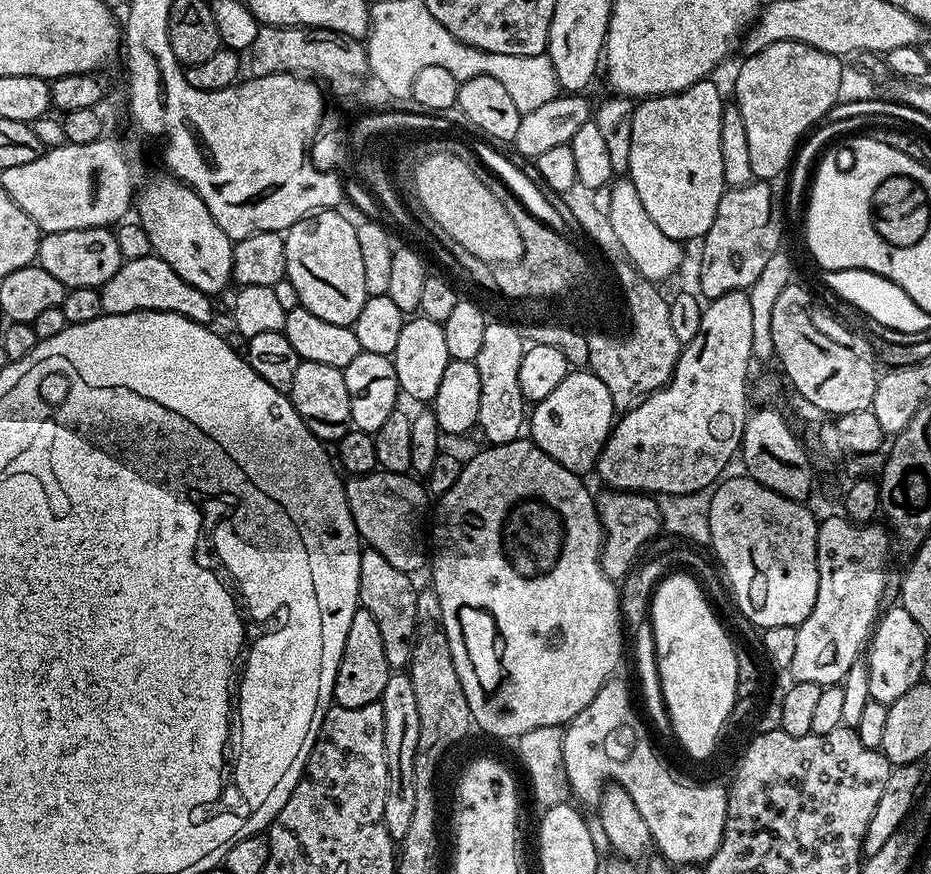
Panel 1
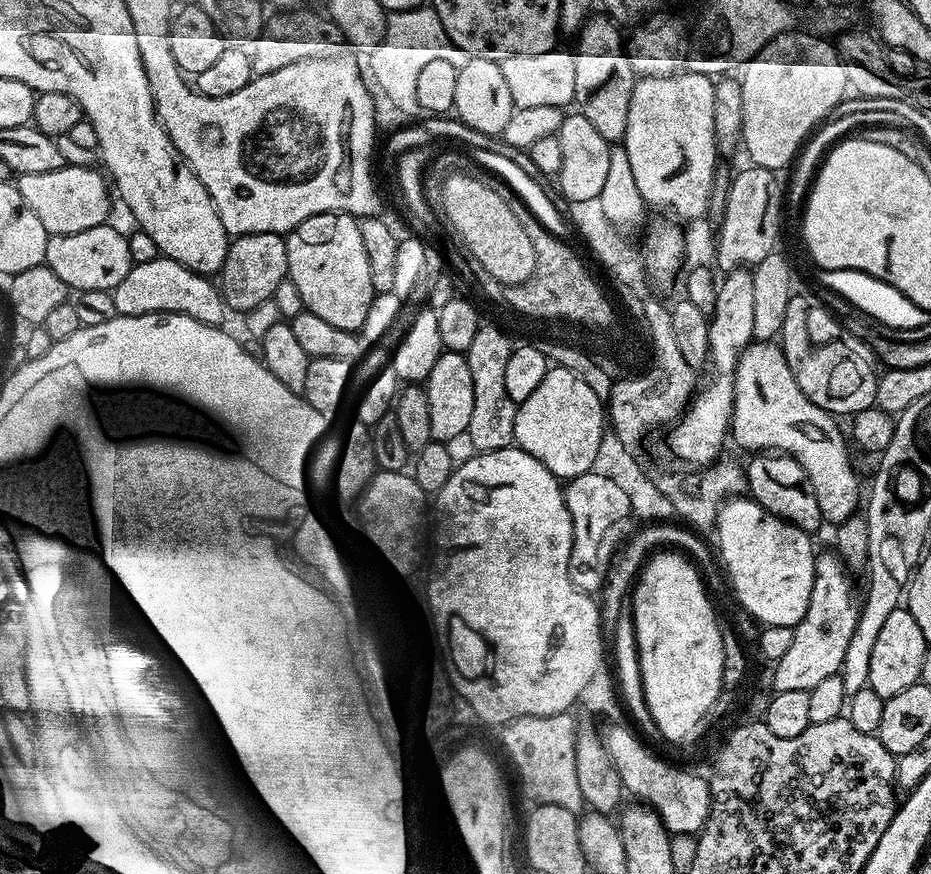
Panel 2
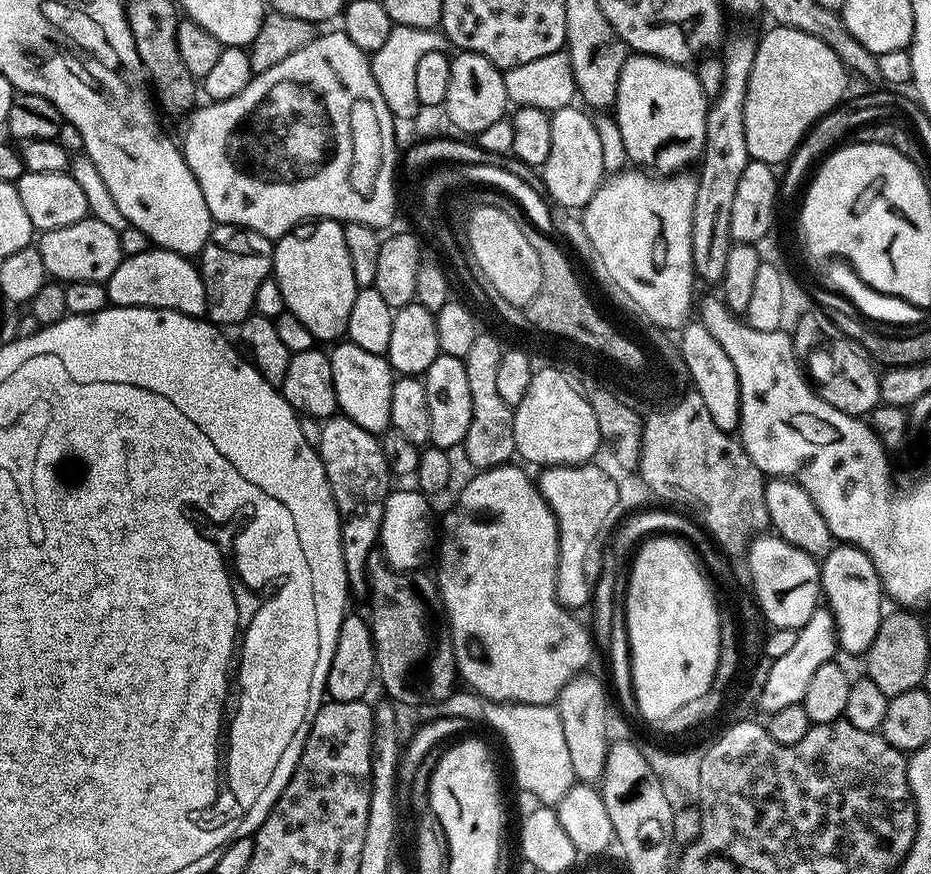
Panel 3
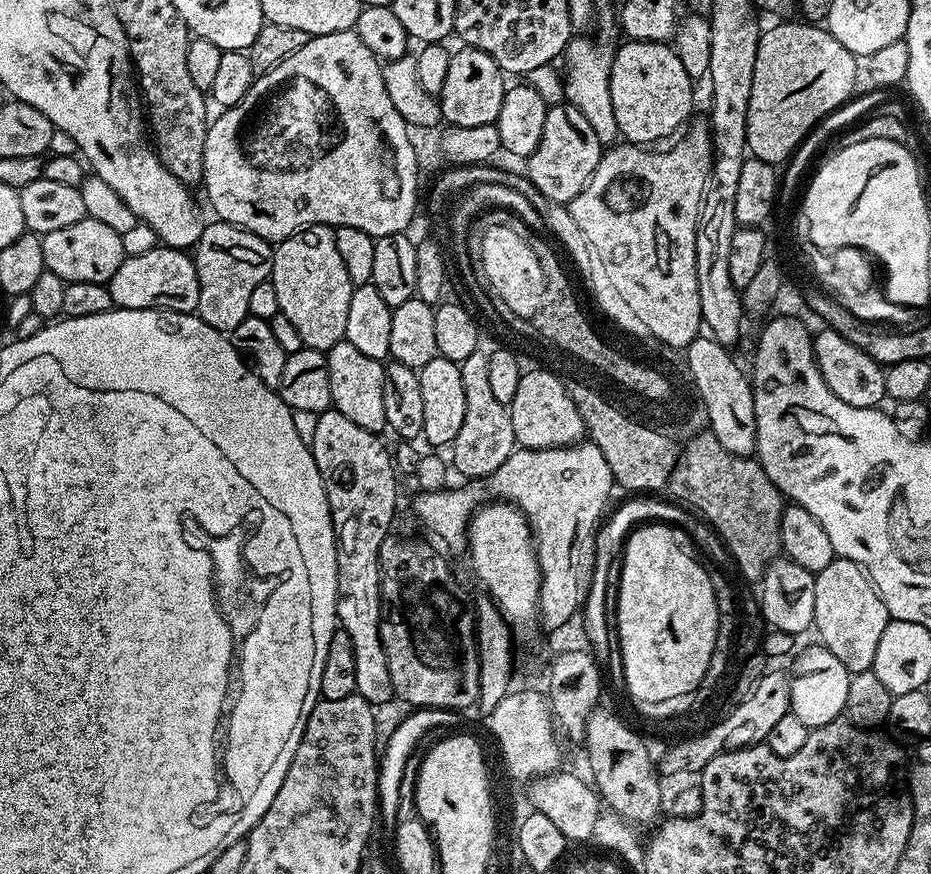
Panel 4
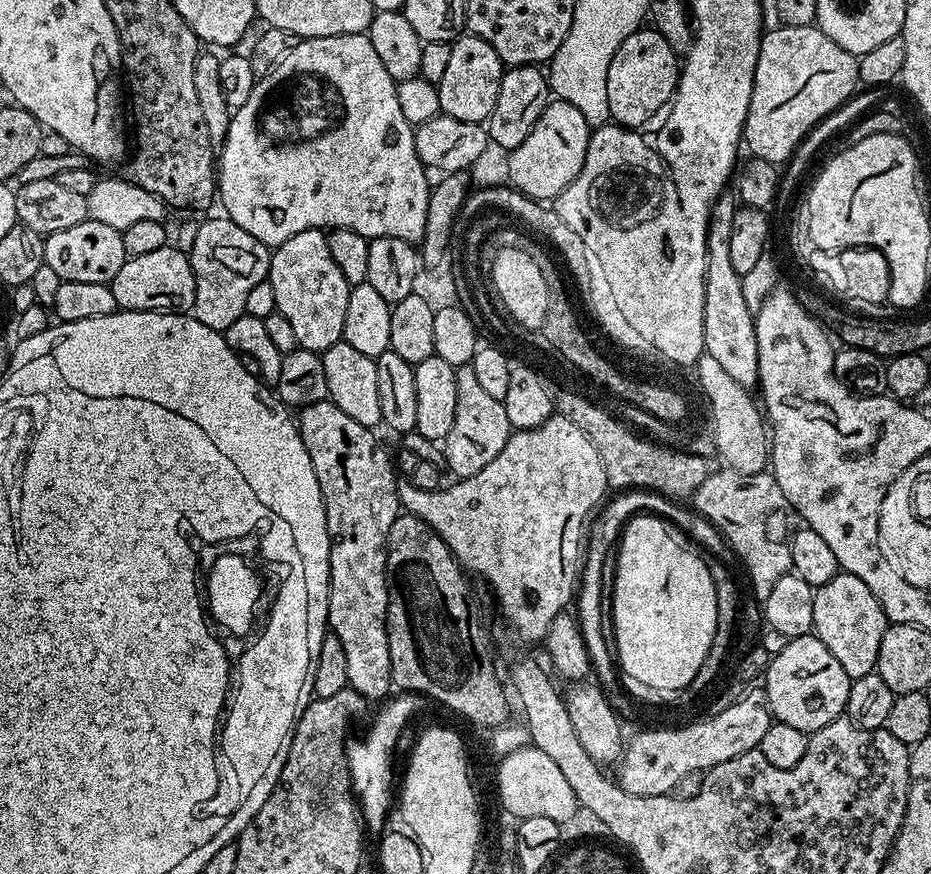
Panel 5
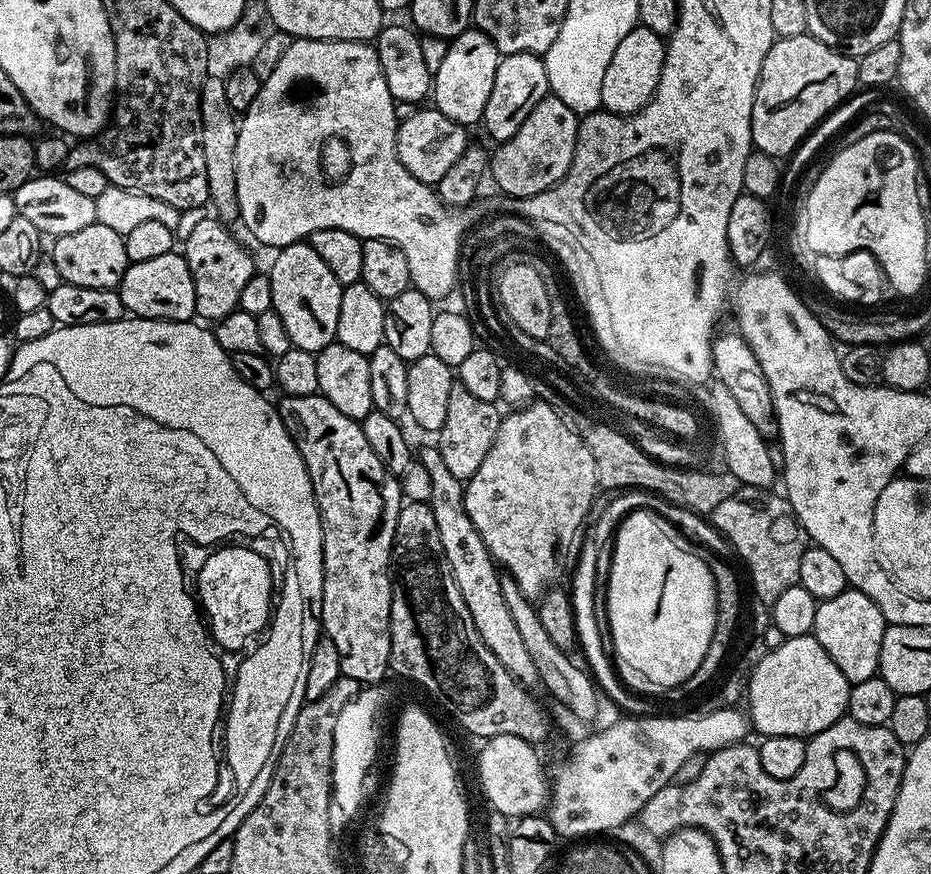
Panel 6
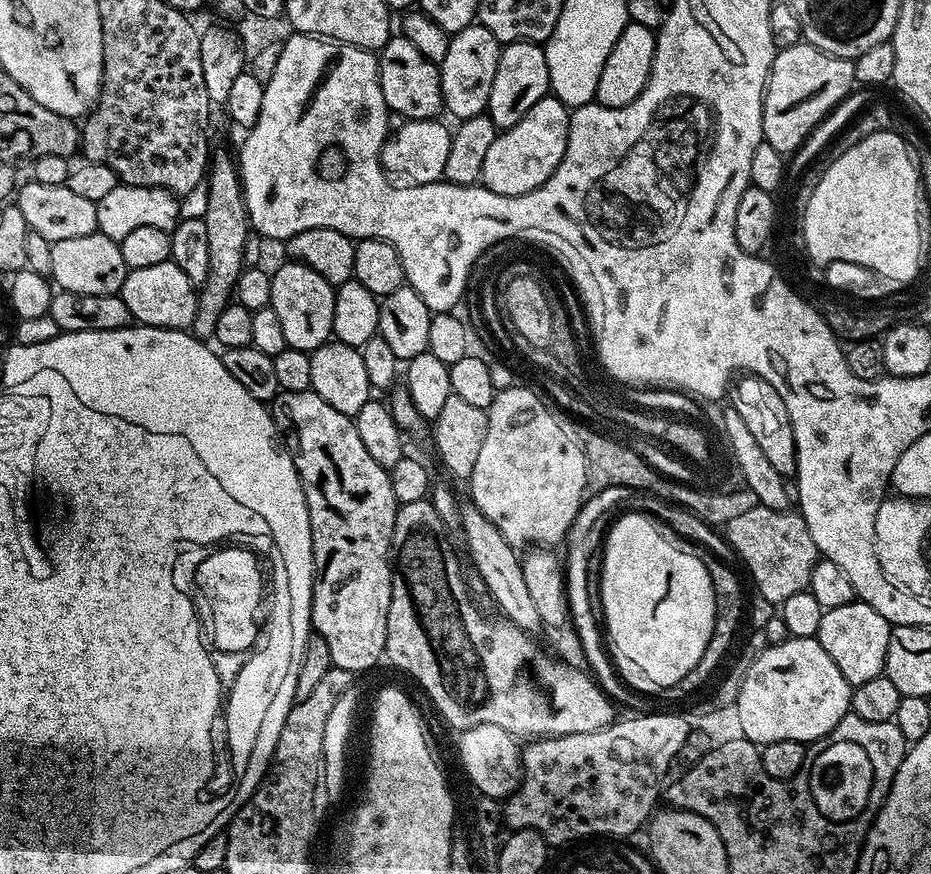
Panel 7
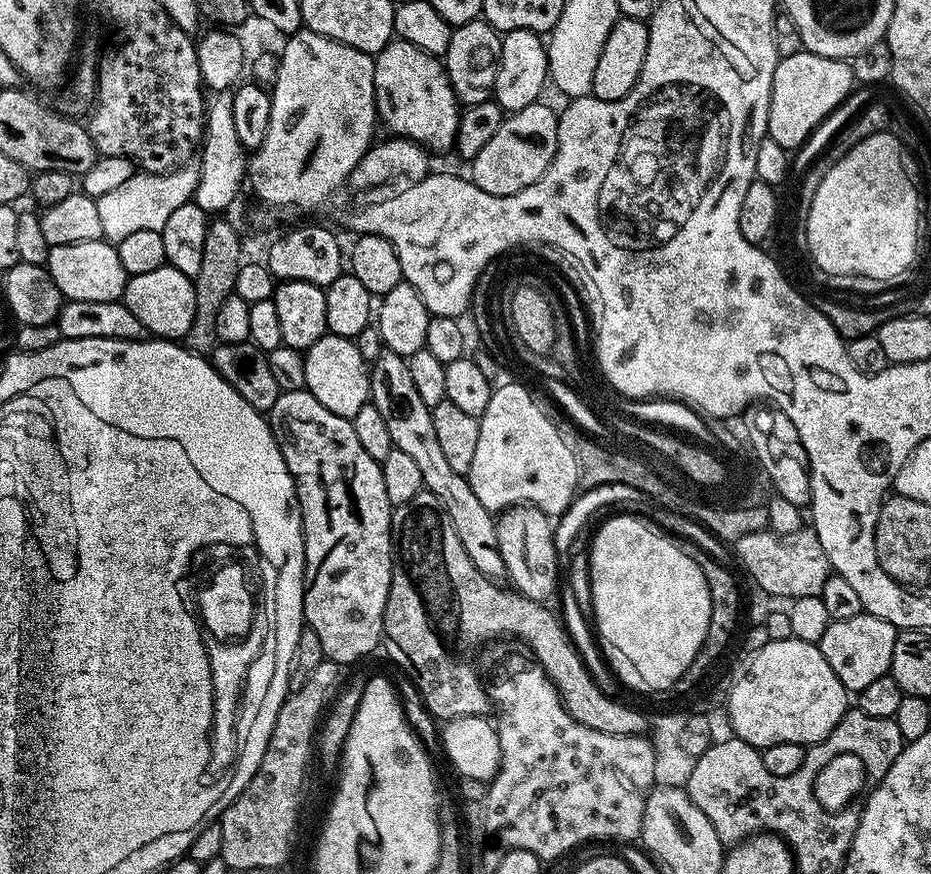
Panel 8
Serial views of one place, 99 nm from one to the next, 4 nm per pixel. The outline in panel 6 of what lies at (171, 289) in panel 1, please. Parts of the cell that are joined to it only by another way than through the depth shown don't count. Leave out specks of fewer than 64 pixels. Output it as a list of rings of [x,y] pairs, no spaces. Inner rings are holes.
[[[173,250],[147,262],[129,263],[118,289],[125,309],[146,320],[192,320],[196,316],[194,278],[183,255]]]

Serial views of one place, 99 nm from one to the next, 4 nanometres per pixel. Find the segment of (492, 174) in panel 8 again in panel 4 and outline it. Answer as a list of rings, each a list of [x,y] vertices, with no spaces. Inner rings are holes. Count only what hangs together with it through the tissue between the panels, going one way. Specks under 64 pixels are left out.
[[[570,103],[553,104],[546,114],[546,126],[542,126],[542,142],[538,142],[534,154],[528,157],[527,177],[553,204],[567,206],[588,185],[601,155],[600,139],[586,117],[578,114]]]

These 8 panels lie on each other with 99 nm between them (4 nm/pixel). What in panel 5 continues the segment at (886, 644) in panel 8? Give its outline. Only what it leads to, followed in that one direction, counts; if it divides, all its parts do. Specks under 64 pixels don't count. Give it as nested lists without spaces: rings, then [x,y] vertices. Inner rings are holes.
[[[843,570],[836,573],[830,582],[826,582],[820,588],[814,591],[814,622],[812,623],[812,632],[834,654],[834,659],[841,664],[842,670],[850,679],[857,680],[866,674],[876,671],[878,662],[878,646],[882,646],[882,634],[888,628],[888,619],[874,594],[870,594],[870,586],[862,582],[862,578],[854,578],[854,574]]]

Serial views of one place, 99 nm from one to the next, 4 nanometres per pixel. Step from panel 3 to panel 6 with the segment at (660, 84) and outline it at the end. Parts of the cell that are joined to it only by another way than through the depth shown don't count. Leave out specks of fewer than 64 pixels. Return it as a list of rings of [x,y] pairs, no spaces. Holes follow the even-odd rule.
[[[643,26],[632,28],[630,34],[626,34],[622,42],[618,42],[618,50],[614,50],[610,66],[606,66],[606,75],[602,78],[601,109],[613,112],[615,116],[630,116],[642,111],[658,90],[665,47],[665,37],[654,34],[654,30]]]

